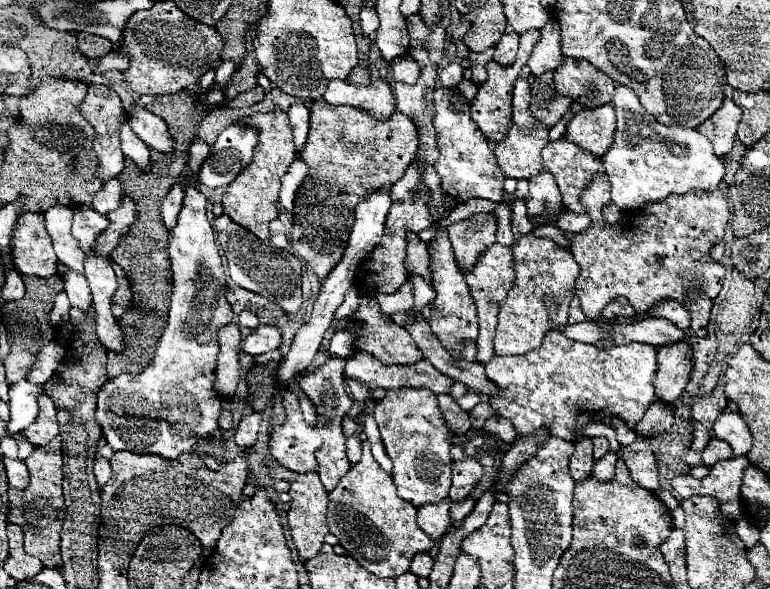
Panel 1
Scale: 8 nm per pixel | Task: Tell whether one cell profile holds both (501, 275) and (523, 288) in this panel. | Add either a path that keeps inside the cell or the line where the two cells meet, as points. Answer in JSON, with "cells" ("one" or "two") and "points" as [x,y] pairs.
{"cells":"two","points":[[495,354],[493,342],[498,322],[498,313],[500,312],[500,303],[504,302],[509,288],[512,288],[515,283],[513,245]]}

